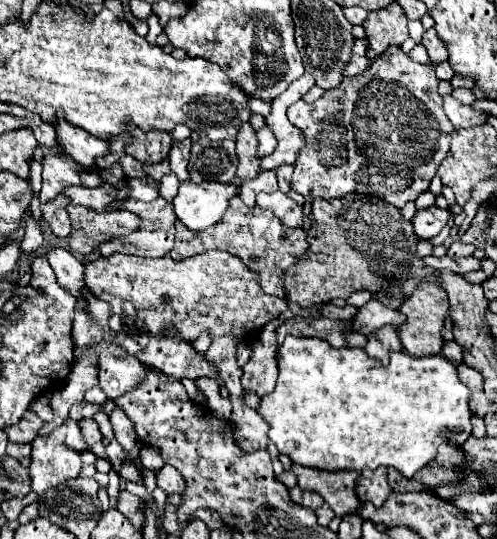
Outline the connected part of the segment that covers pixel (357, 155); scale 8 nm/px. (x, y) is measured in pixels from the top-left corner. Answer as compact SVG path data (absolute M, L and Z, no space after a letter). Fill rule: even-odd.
M390 45L364 73L350 79L344 77L338 87L324 91L324 95L314 103L296 101L290 105L288 121L306 135L306 147L294 165L292 191L312 199L334 199L346 193L364 193L380 197L398 209L428 189L438 165L450 149L450 137L454 131L442 109L434 67L412 61L398 45ZM388 131L396 131L408 151L388 151Z

